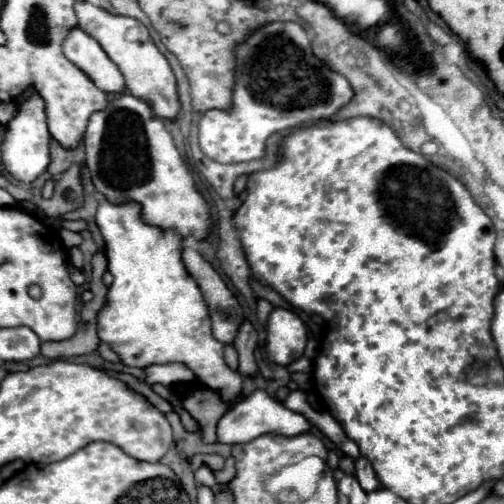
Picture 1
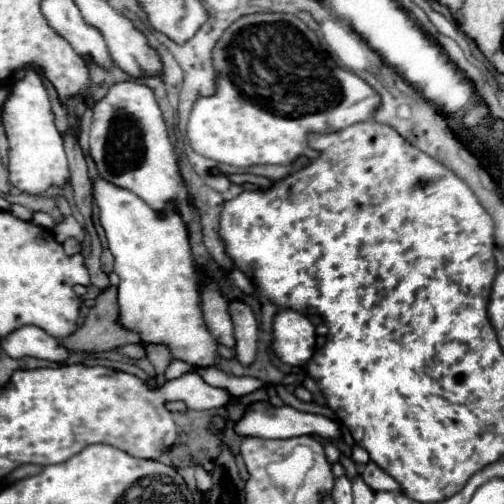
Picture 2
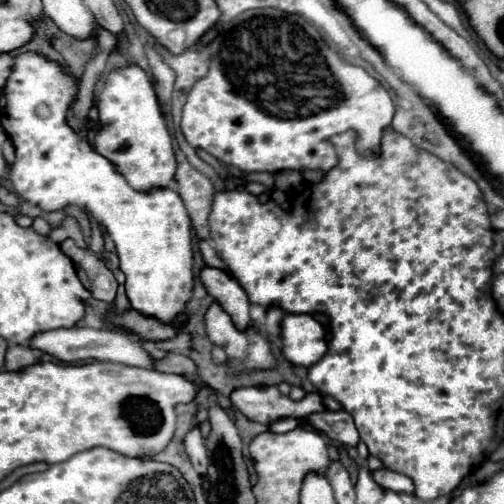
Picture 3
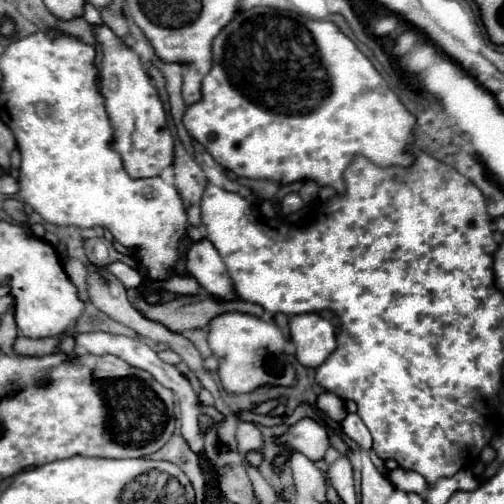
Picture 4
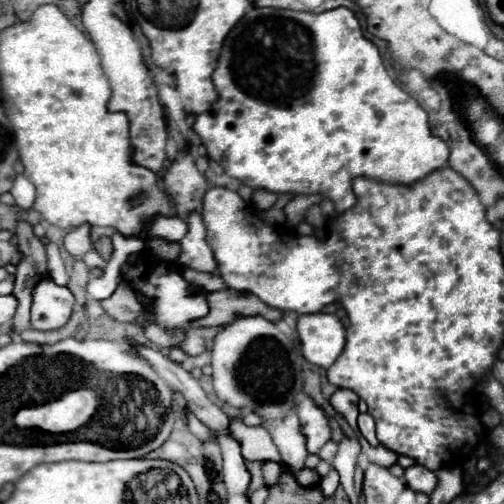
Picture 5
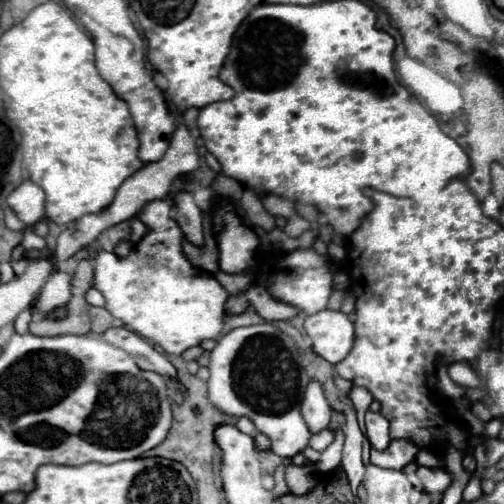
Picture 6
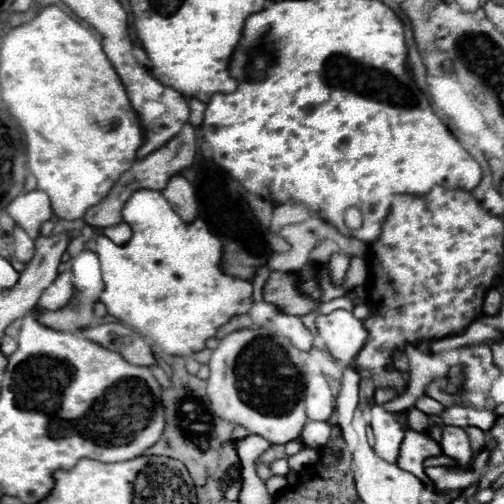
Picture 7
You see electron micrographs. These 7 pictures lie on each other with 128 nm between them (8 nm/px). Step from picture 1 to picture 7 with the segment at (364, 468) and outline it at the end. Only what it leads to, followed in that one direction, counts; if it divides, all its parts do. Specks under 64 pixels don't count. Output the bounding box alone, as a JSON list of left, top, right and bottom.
[424,466,480,492]

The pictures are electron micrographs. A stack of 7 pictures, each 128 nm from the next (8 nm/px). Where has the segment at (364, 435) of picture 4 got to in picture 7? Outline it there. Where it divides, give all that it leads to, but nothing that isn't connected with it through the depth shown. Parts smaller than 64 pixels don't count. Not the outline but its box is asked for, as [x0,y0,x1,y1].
[370,404,406,462]

